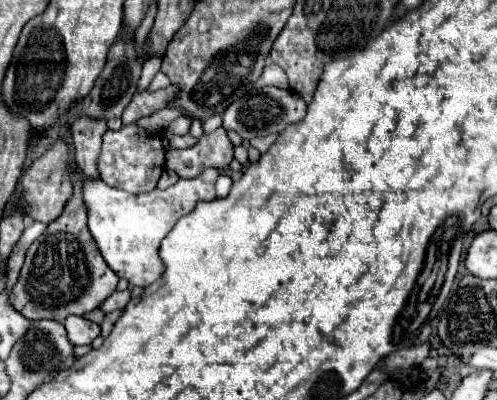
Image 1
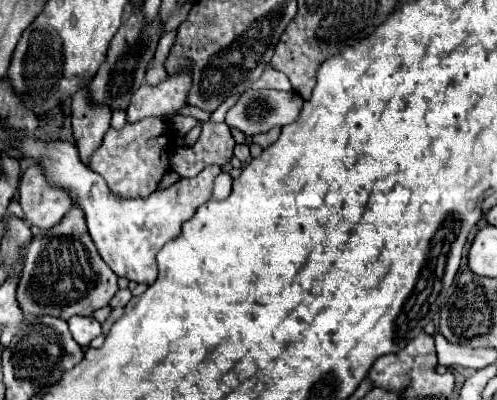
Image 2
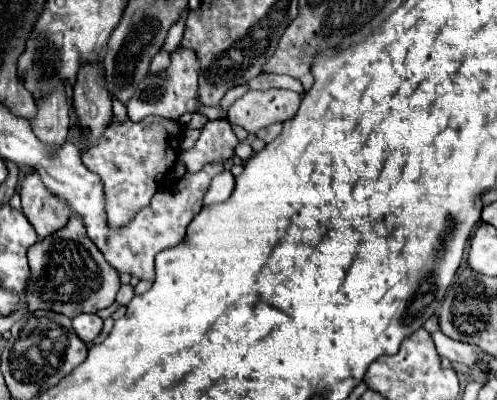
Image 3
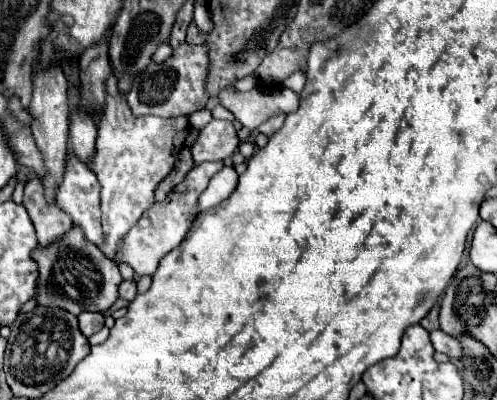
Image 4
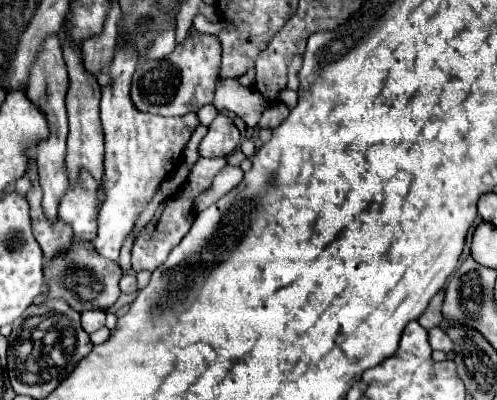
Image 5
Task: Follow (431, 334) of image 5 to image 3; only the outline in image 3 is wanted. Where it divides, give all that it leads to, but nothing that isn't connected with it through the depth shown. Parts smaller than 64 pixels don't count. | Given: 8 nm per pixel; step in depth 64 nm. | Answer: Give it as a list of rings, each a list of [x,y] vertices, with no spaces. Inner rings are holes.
[[[434,332],[432,334],[432,340],[436,344],[436,350],[440,356],[446,356],[450,362],[458,362],[458,364],[464,364],[464,366],[470,366],[474,362],[478,362],[480,358],[474,354],[472,346],[470,344],[464,344],[464,342],[456,342],[452,338],[448,338],[446,334],[442,332]]]

